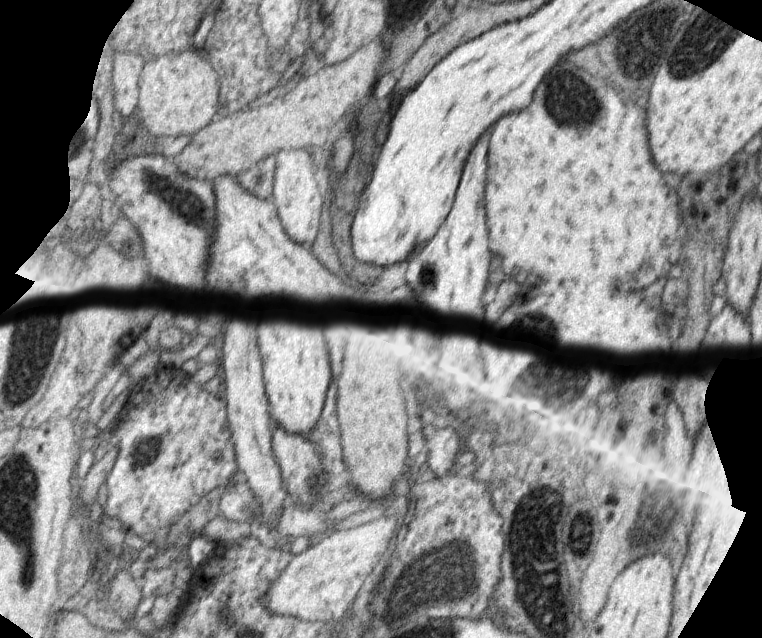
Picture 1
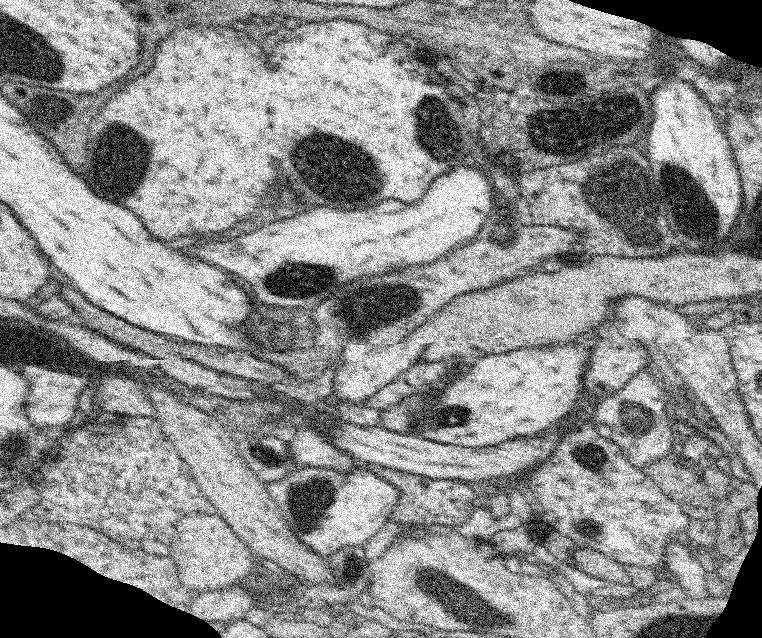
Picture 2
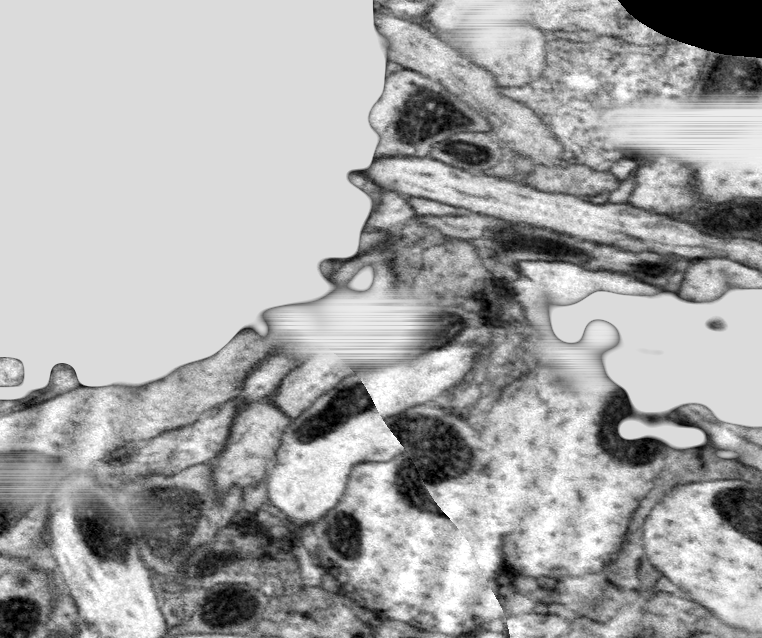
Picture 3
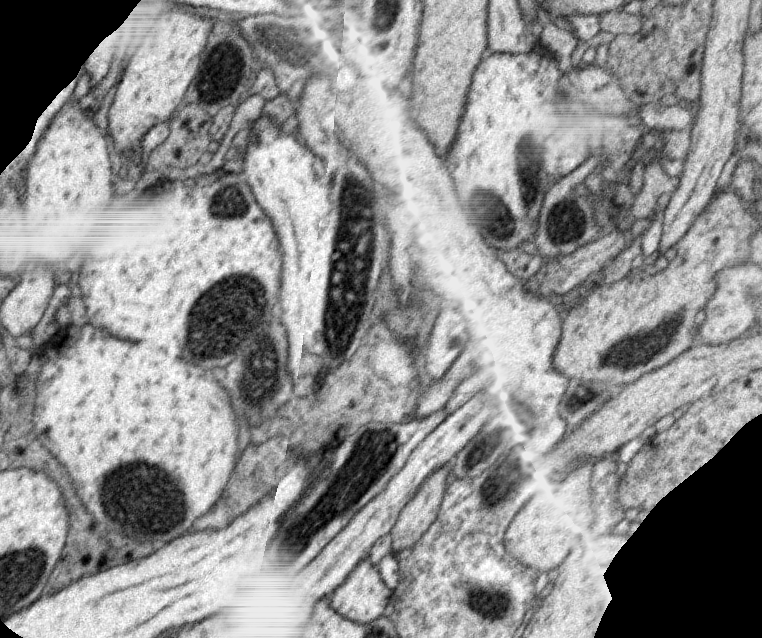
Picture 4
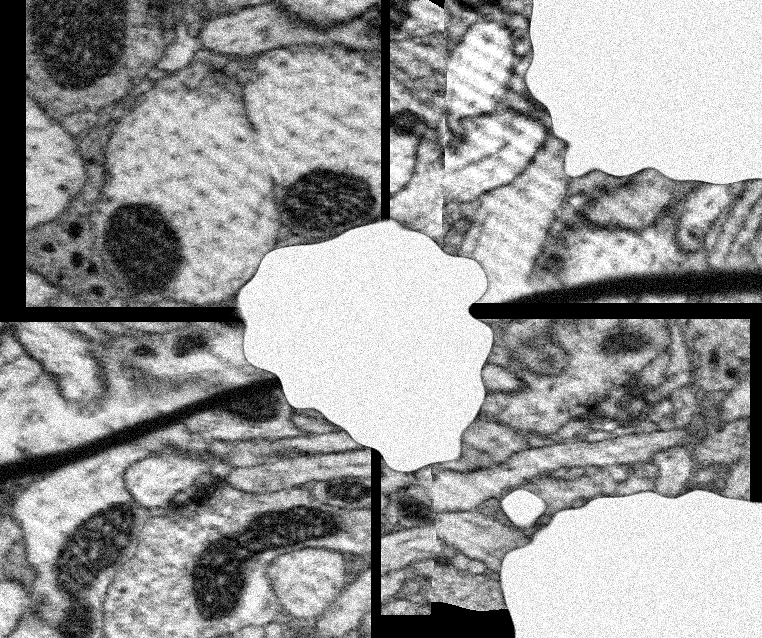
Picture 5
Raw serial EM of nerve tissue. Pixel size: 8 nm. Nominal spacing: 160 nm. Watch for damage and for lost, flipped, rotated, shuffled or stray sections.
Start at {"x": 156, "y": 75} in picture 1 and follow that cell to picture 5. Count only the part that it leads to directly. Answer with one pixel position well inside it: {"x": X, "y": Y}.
{"x": 306, "y": 582}

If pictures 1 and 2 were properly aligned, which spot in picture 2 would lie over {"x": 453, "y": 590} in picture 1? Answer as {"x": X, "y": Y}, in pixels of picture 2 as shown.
{"x": 636, "y": 202}

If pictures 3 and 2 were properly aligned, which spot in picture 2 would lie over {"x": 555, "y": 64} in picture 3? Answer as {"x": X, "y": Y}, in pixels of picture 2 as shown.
{"x": 177, "y": 524}

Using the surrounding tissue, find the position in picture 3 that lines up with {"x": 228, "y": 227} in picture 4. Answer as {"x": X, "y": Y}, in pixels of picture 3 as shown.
{"x": 360, "y": 529}

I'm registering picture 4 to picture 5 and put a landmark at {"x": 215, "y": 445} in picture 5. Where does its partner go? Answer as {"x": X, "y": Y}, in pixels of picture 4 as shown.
{"x": 380, "y": 507}

